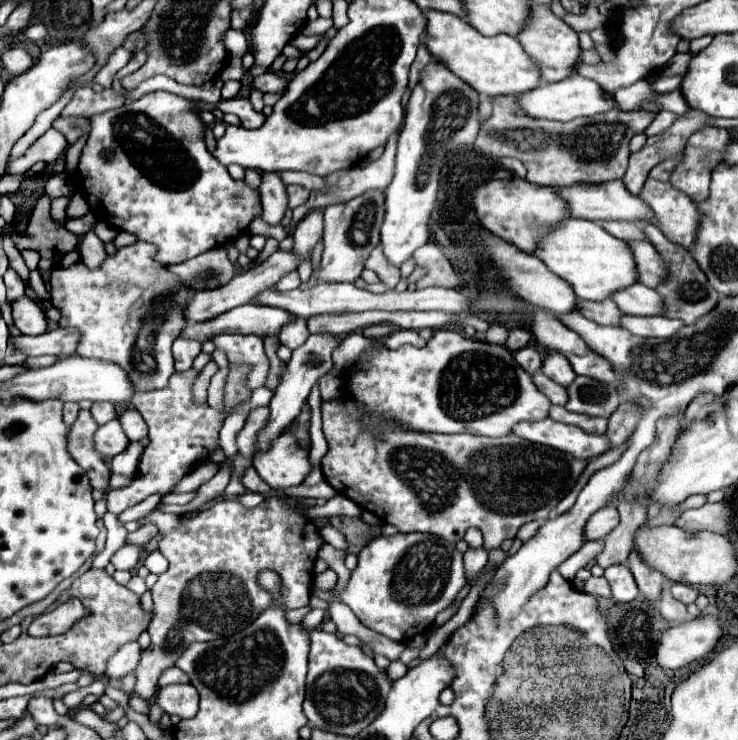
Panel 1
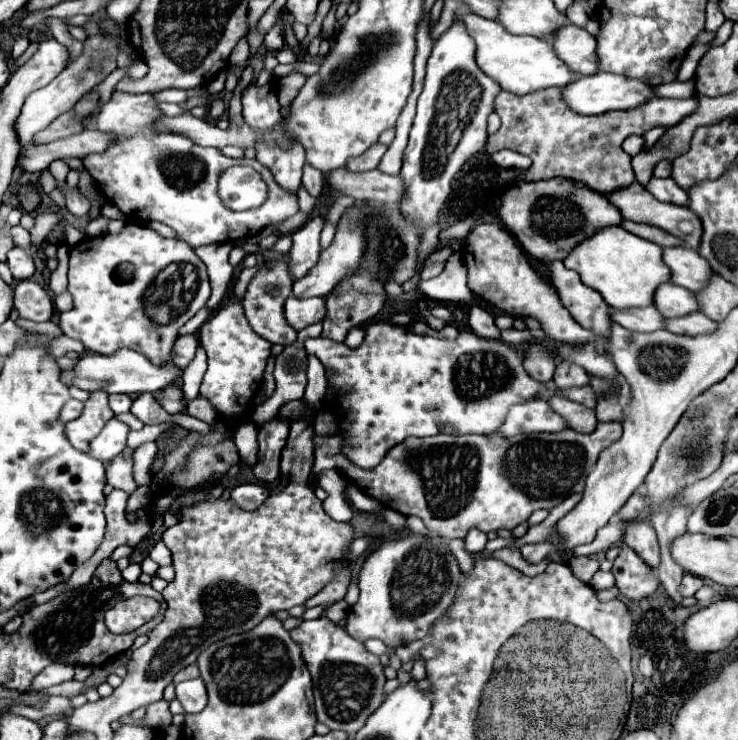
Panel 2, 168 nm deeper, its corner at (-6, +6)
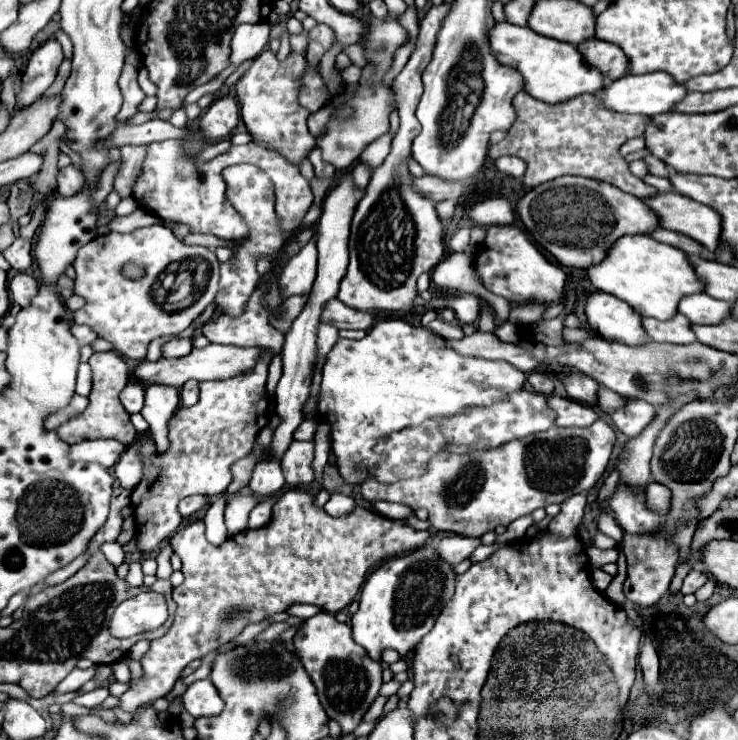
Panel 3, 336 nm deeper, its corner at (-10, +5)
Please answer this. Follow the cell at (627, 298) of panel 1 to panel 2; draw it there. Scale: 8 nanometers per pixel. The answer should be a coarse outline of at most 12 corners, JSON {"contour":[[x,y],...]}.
{"contour":[[664,282],[654,306],[664,318],[696,312],[694,294]]}

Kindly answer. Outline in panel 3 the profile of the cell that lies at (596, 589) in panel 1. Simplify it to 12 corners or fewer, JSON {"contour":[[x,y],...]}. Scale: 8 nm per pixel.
{"contour":[[602,569],[590,571],[590,581],[598,591],[606,591],[612,575]]}

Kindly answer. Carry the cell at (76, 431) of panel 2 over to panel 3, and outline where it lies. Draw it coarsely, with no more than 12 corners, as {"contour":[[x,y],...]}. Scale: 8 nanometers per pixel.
{"contour":[[114,351],[94,353],[94,387],[82,415],[56,433],[66,443],[116,439],[136,429],[120,403],[128,363]]}

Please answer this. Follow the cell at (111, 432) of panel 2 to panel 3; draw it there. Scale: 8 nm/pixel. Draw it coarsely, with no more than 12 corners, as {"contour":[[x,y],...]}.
{"contour":[[114,439],[70,445],[72,461],[110,469],[126,447]]}

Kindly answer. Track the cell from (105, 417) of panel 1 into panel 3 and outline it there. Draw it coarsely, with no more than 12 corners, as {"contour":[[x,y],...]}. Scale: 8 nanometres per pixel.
{"contour":[[130,381],[120,393],[128,413],[140,413],[144,405],[142,383]]}

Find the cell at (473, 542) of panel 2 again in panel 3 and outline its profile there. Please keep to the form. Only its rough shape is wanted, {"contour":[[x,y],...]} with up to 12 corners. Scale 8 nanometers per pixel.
{"contour":[[444,537],[438,555],[450,565],[468,559],[480,539]]}

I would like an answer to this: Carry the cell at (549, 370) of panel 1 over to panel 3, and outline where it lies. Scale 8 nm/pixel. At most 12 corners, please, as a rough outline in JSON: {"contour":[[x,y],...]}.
{"contour":[[568,373],[564,387],[574,401],[596,405],[598,383],[582,373]]}

